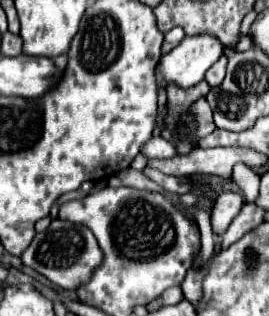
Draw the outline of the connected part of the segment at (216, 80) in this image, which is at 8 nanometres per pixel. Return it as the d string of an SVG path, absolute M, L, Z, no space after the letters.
M222 56L208 72L206 72L206 80L210 86L220 86L222 80L224 80L224 74L226 74L226 64L228 64L228 58Z

